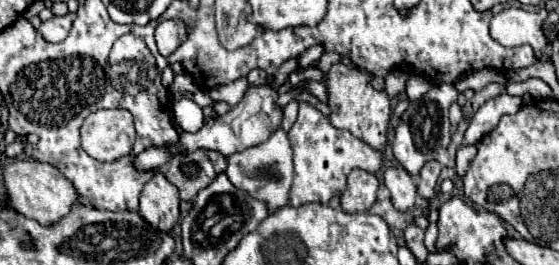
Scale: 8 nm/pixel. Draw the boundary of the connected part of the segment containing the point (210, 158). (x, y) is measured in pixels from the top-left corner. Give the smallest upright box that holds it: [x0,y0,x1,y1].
[164,149,226,201]

